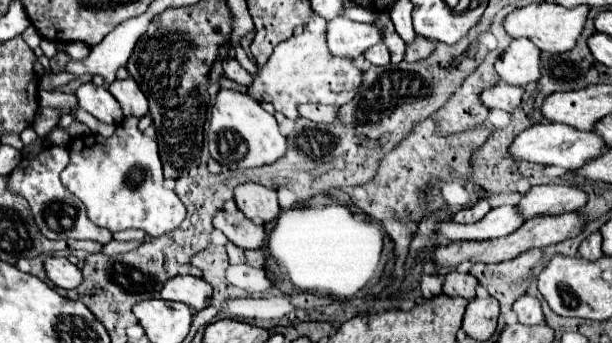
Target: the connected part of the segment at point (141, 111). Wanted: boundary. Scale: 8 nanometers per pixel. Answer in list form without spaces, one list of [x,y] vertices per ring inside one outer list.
[[[128,77],[124,81],[116,79],[114,85],[110,85],[110,93],[120,103],[126,117],[138,117],[140,119],[148,113],[148,101],[132,77]]]

